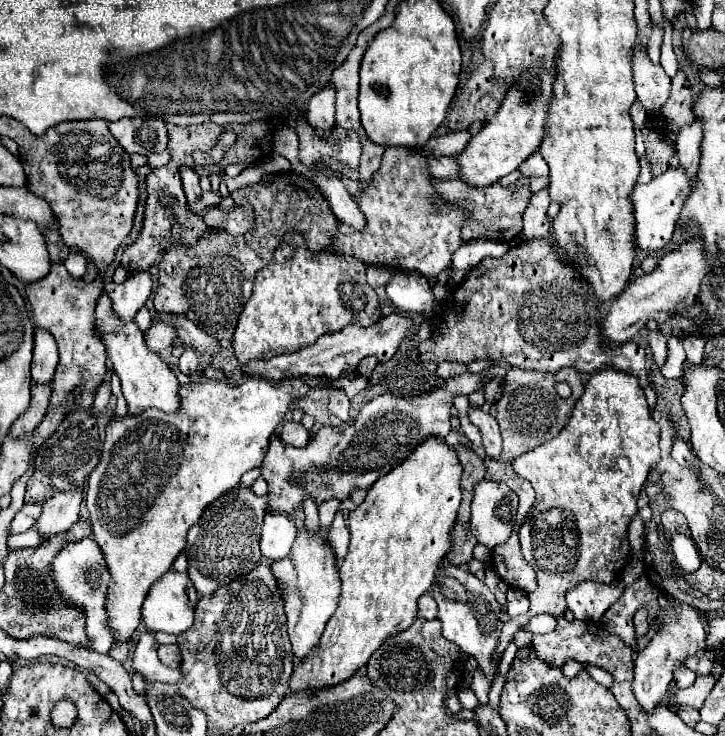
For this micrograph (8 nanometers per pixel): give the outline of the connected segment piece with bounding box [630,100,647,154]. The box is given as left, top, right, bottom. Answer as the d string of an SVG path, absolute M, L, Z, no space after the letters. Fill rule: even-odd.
M636 100L634 104L632 105L630 109L630 114L633 118L633 127L634 127L634 132L635 132L635 150L637 154L637 126L641 128L643 123L645 123L645 119L647 119L647 111L645 108L641 105L641 103Z

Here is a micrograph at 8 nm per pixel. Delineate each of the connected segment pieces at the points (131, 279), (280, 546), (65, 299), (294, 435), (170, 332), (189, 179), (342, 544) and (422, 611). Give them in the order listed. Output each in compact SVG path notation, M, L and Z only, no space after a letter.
M147 270L131 272L131 276L127 276L127 280L121 284L115 282L105 284L105 290L113 302L113 310L117 312L117 316L123 316L123 320L135 318L137 310L147 302L151 288L153 280Z
M265 514L261 526L261 554L267 560L283 560L289 556L291 546L297 538L295 524L283 514Z
M53 262L51 272L46 277L27 286L27 300L33 308L35 326L41 326L47 332L51 332L55 342L59 344L59 364L51 382L53 394L47 406L49 410L65 404L75 390L79 390L81 394L73 400L73 408L89 410L97 388L107 376L105 346L101 346L101 340L95 336L93 326L93 308L101 290L103 284L99 280L84 284L81 278L73 278L63 266L63 262Z
M291 420L291 422L285 422L285 424L283 424L279 438L281 438L281 442L283 442L285 446L305 446L305 444L309 442L311 434L309 434L309 430L305 430L299 422L293 422L293 420Z
M157 320L145 332L145 340L147 340L147 346L153 352L161 352L165 348L171 348L175 344L175 340L177 340L177 326L173 322Z
M191 168L181 170L181 180L183 180L183 190L187 194L189 202L195 202L201 198L201 186L199 186L199 176Z
M337 512L335 514L335 520L333 520L331 528L327 530L327 538L325 540L331 546L331 550L335 554L337 568L339 568L341 562L345 560L345 556L347 556L347 546L349 546L349 528L345 526L343 512Z
M423 594L419 598L419 616L423 616L425 620L433 620L437 618L437 604L429 594Z

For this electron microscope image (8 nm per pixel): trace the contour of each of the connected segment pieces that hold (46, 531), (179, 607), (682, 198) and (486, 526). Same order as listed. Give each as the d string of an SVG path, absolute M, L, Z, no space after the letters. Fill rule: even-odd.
M81 490L57 492L49 500L45 500L43 512L35 522L35 530L39 532L39 536L49 538L59 534L61 530L69 530L79 520L81 500L83 500Z
M169 570L161 580L157 580L157 584L153 584L153 588L149 590L145 602L143 602L143 622L147 626L149 632L167 632L167 634L181 634L187 628L193 626L193 612L197 606L199 594L193 586L193 582L189 580L189 576L185 572L177 572L177 570Z
M683 166L667 168L661 176L655 176L649 184L637 184L633 188L633 204L635 204L635 222L637 222L637 246L645 252L661 250L673 236L677 222L681 218L681 210L697 184L697 176L687 174Z
M479 482L471 502L471 532L475 538L487 548L505 542L517 522L517 504L517 494L503 482Z

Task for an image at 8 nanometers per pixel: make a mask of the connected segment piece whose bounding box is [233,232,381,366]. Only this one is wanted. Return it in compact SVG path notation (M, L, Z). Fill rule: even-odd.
M287 232L275 250L273 262L257 272L253 294L239 316L233 336L233 350L239 364L297 352L349 324L375 324L381 318L381 306L365 280L365 270L367 266L353 256L311 252L301 232Z

